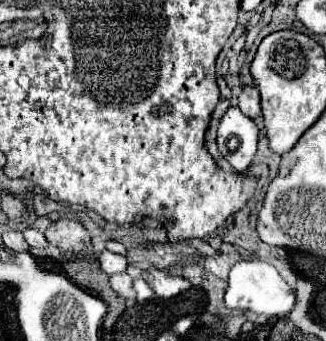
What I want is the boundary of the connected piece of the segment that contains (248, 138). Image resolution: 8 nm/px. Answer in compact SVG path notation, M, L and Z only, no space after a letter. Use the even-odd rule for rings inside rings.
M237 106L227 108L217 130L217 148L235 172L245 172L257 150L257 126Z

